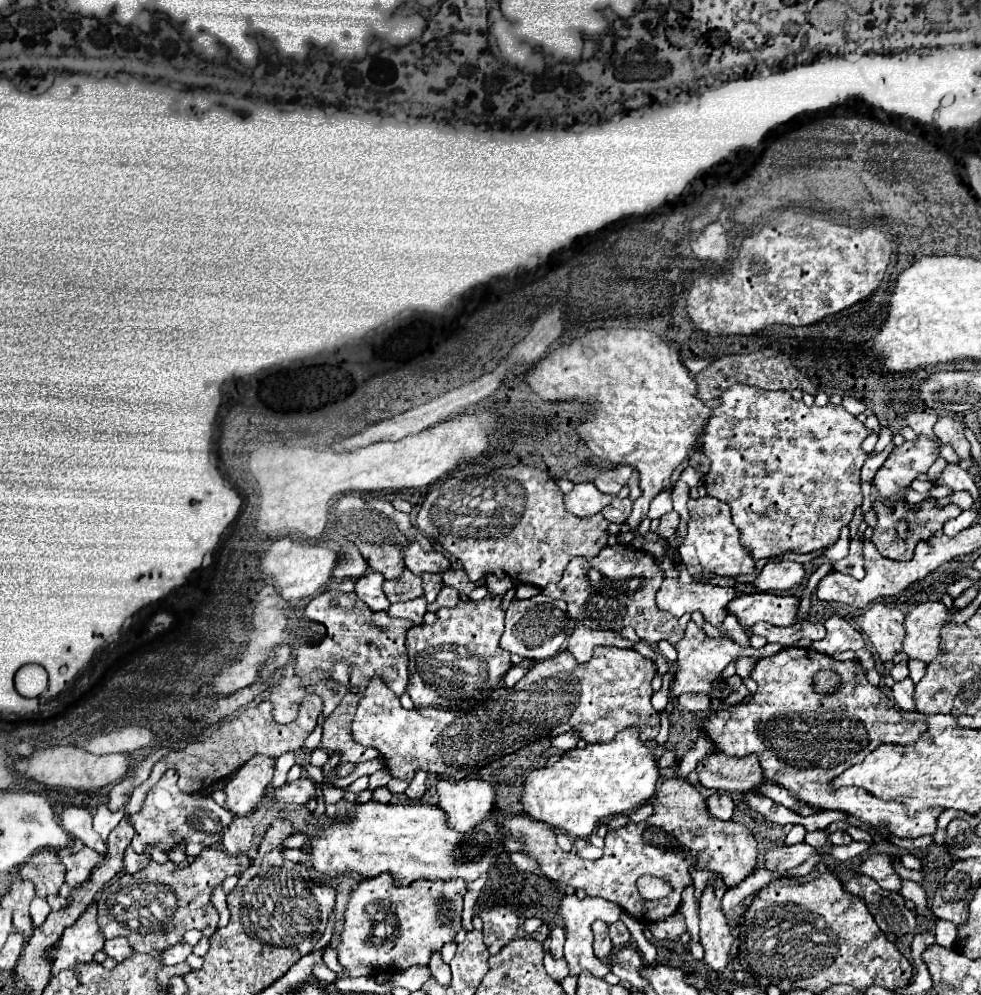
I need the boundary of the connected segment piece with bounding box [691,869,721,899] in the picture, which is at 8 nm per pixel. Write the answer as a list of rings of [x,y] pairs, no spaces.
[[[691,869],[691,879],[693,879],[693,887],[695,887],[695,897],[699,899],[701,893],[705,891],[707,885],[713,885],[715,887],[715,893],[719,893],[719,879],[715,877],[713,871],[707,871],[707,869]]]

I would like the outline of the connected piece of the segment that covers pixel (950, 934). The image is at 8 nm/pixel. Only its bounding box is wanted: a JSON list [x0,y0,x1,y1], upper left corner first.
[935,919,957,947]

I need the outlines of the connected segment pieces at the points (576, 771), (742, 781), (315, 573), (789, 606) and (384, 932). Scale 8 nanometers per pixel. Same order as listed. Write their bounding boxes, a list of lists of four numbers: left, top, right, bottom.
[[521,727,661,837],[697,753,765,793],[261,537,341,601],[727,593,799,627],[337,873,465,977]]

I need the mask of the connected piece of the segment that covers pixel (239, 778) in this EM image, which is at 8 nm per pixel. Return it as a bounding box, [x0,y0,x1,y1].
[225,755,275,815]

